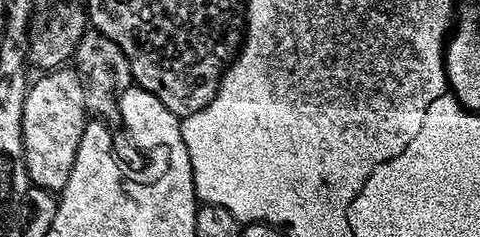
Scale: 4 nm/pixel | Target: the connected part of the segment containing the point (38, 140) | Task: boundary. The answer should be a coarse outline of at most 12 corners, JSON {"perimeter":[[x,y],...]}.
{"perimeter":[[70,65],[31,82],[24,161],[33,186],[68,185],[88,122]]}

